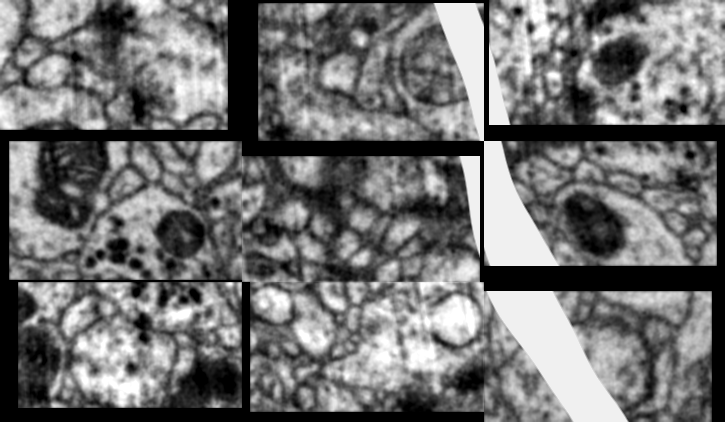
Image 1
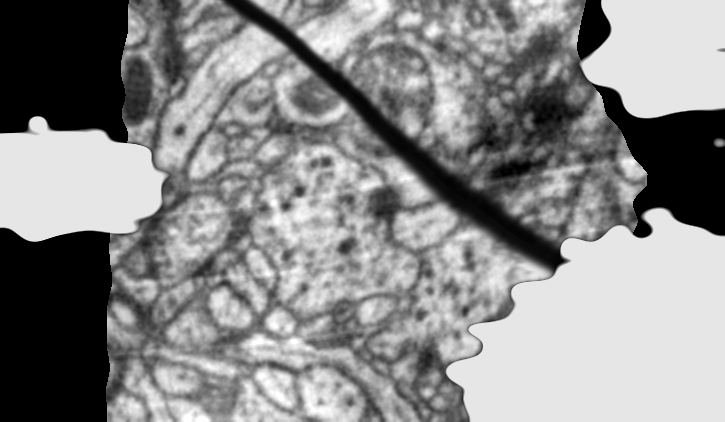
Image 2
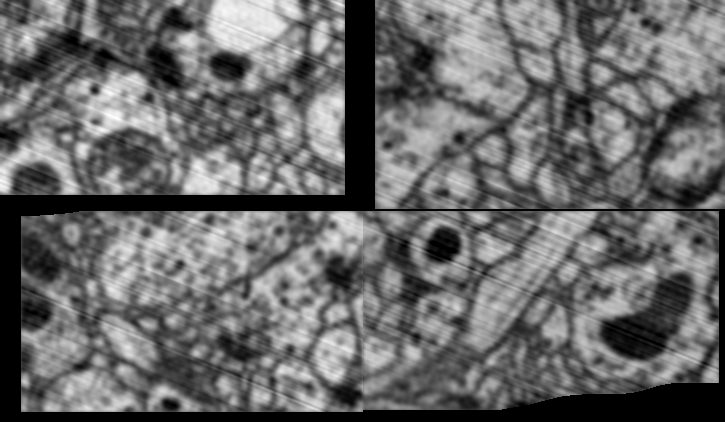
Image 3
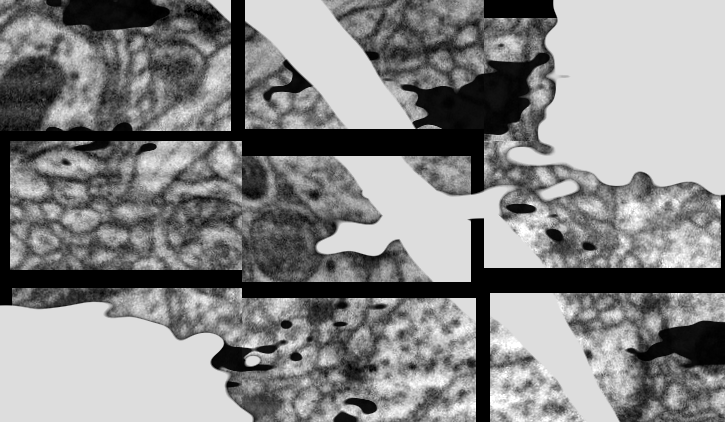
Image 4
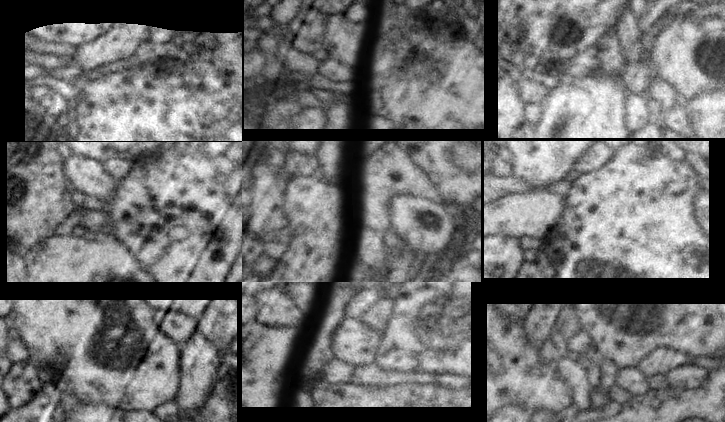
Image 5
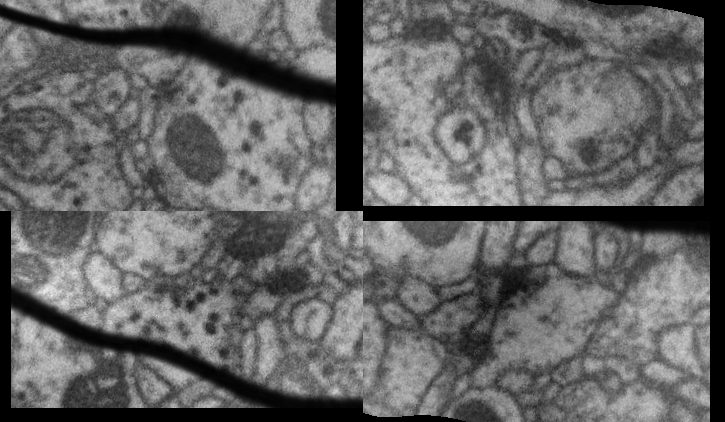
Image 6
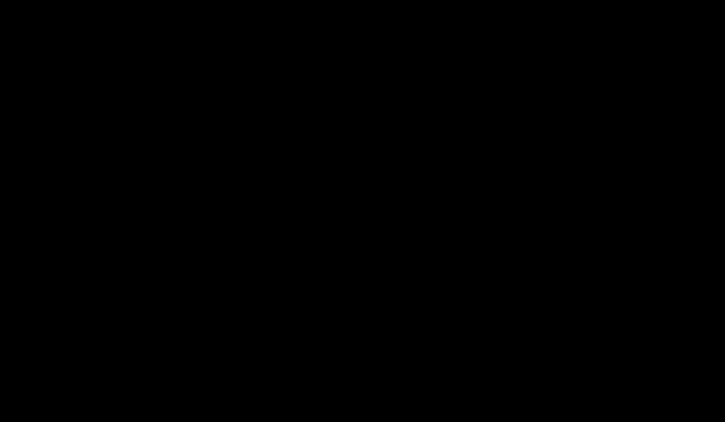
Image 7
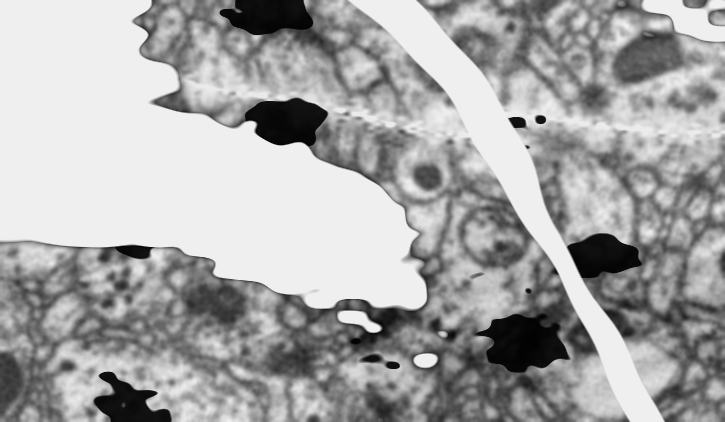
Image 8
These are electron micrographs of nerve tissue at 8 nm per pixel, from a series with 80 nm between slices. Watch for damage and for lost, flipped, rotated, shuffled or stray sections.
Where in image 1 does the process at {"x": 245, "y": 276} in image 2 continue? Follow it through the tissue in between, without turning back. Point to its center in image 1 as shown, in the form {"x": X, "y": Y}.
{"x": 215, "y": 154}

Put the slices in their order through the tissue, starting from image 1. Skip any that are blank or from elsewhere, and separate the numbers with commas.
1, 6, 5, 8, 3, 2, 4

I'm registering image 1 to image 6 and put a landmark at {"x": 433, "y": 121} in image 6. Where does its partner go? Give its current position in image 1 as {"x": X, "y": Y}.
{"x": 429, "y": 325}

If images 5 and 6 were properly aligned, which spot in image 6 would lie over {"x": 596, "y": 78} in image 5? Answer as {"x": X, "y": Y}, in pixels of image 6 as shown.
{"x": 228, "y": 9}

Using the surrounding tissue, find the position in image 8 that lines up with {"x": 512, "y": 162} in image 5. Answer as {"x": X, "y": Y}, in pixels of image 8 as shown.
{"x": 555, "y": 201}

